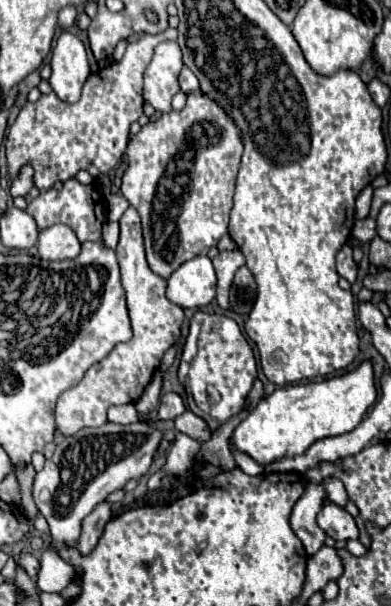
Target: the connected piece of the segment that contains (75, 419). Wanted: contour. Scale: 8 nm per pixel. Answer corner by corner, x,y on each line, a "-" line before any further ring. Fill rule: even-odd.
128,207
120,217
120,243
116,247
116,255
122,267
122,285
128,299
134,337
126,343
118,343
106,359
86,371
84,379
76,387
66,389
60,395
56,405
56,429
62,435
74,435
84,427
100,427
106,423
106,411
110,405
138,401
152,373
158,369
164,351
180,337
184,311
166,297
166,281
154,275
146,263
140,217
134,207

